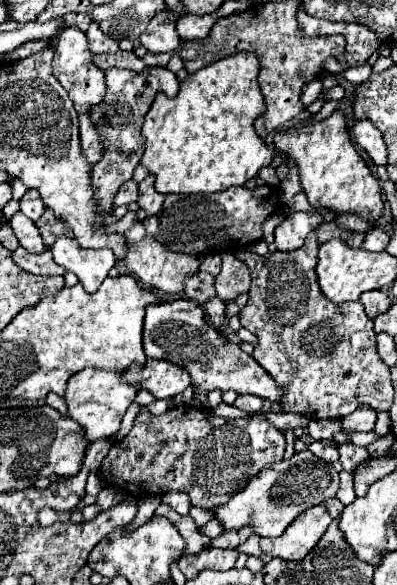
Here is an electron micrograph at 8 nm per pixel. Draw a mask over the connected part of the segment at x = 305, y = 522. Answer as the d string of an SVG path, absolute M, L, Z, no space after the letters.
M316 505L304 511L288 529L274 539L262 537L260 549L272 557L280 557L284 561L302 561L312 547L320 541L326 527L332 523L324 505Z

